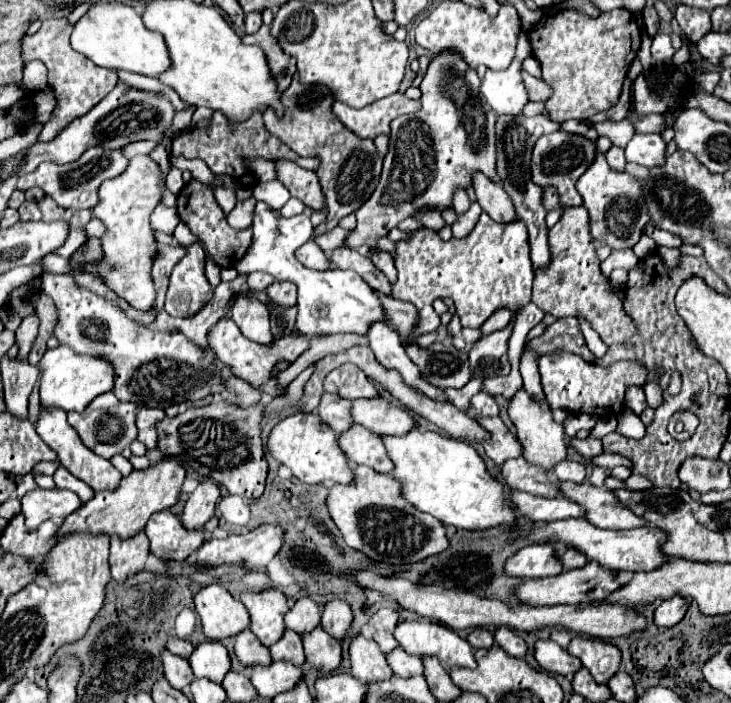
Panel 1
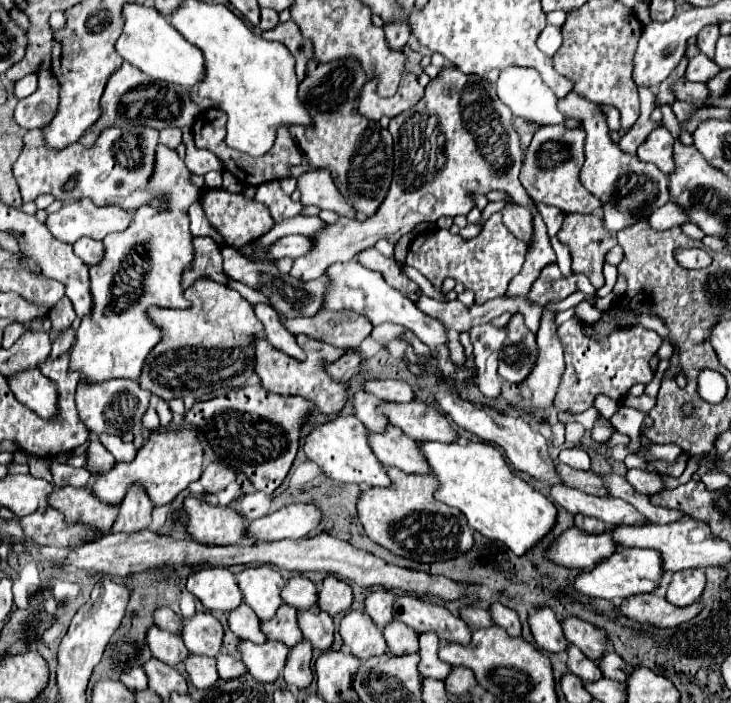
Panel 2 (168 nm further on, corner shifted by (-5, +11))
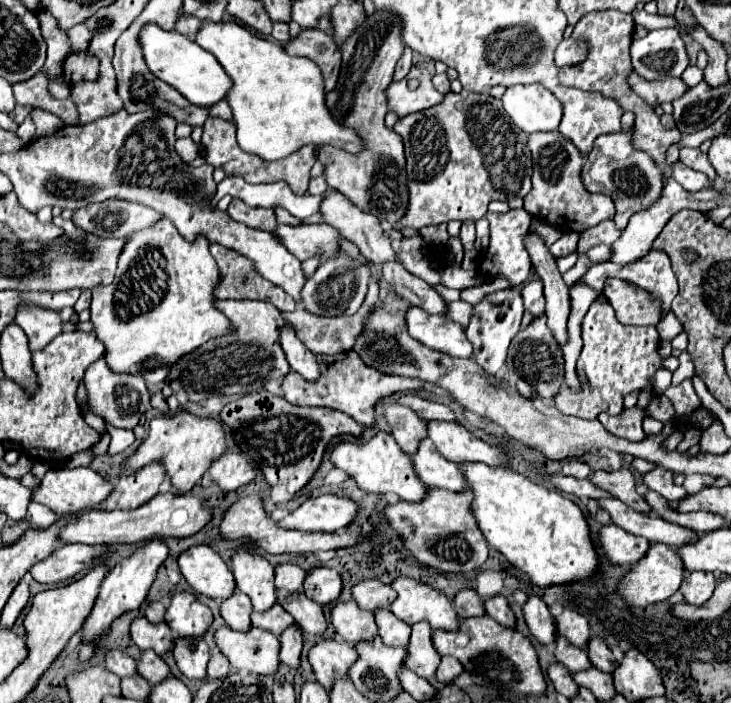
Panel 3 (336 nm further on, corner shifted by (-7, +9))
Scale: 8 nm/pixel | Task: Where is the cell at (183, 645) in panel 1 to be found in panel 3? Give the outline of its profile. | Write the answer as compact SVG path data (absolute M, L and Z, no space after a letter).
M152 603L152 605L146 609L146 619L148 619L150 623L162 623L162 621L164 621L164 613L166 613L166 609L164 609L162 603Z

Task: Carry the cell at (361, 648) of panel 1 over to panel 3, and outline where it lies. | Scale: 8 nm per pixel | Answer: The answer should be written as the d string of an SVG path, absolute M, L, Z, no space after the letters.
M354 601L336 603L336 607L332 609L332 625L338 637L352 645L378 637L374 615L370 611L362 611Z

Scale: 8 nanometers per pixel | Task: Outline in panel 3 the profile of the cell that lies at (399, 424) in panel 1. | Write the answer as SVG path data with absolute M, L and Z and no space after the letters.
M426 421L428 437L436 445L436 451L444 455L448 461L462 463L462 461L482 461L488 465L506 465L506 455L470 431L460 423L436 423Z

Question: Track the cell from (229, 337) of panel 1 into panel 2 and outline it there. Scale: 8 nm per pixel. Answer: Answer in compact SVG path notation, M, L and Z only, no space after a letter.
M296 337L298 345L306 351L306 361L294 361L292 357L286 357L282 351L274 349L268 341L258 341L258 345L254 345L258 349L258 365L256 365L256 373L262 379L262 385L270 391L270 393L278 393L278 395L298 395L304 397L308 401L312 401L322 413L330 415L330 413L340 413L346 399L348 399L348 383L344 381L336 381L326 373L326 367L334 361L338 361L348 349L336 349L332 345L326 345L322 341L314 341L310 337Z

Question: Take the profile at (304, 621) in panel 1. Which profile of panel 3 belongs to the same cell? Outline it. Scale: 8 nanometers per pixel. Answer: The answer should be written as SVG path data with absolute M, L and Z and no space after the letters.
M280 563L276 565L276 589L282 593L294 593L300 591L304 585L306 573L298 565Z

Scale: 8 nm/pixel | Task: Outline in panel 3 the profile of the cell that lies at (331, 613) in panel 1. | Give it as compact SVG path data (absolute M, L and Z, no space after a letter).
M316 567L308 571L302 591L308 599L316 601L318 605L330 605L342 593L342 577L334 569Z

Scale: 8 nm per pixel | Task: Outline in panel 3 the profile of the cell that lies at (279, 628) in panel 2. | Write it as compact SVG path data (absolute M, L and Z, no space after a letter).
M274 603L274 607L270 607L264 613L256 613L254 611L252 613L252 623L254 623L254 627L272 631L276 637L280 637L280 631L292 627L294 619L292 619L292 615L288 615L288 611L282 609L280 603Z

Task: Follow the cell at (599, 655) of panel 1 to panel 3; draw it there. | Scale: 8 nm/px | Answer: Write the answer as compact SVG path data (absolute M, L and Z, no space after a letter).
M564 609L564 613L560 617L556 617L556 627L560 623L560 635L566 637L570 643L574 643L576 647L586 651L586 645L590 641L590 625L588 619L582 617L580 613L572 611L572 609Z

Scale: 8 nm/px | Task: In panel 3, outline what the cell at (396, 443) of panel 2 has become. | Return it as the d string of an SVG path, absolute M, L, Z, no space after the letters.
M422 439L418 443L416 453L410 455L414 471L420 481L430 487L440 487L446 491L464 491L466 481L456 463L444 459L430 439Z

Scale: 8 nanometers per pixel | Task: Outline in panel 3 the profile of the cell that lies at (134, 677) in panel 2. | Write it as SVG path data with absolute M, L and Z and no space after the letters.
M112 651L106 655L106 669L112 671L114 675L118 675L120 679L124 677L132 677L136 675L136 661L130 659L126 653L122 651Z

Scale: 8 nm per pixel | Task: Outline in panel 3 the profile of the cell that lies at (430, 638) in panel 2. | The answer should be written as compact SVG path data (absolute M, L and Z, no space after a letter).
M420 621L420 623L412 625L410 645L406 647L406 651L408 651L406 667L424 679L434 677L436 669L440 665L440 655L434 649L434 643L430 637L432 637L432 627L426 621Z

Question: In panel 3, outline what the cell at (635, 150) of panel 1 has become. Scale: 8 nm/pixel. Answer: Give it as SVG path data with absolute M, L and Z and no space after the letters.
M676 161L672 165L672 179L676 179L686 191L702 191L702 189L712 187L712 183L706 179L704 173L692 171L692 169L684 167L680 161Z

